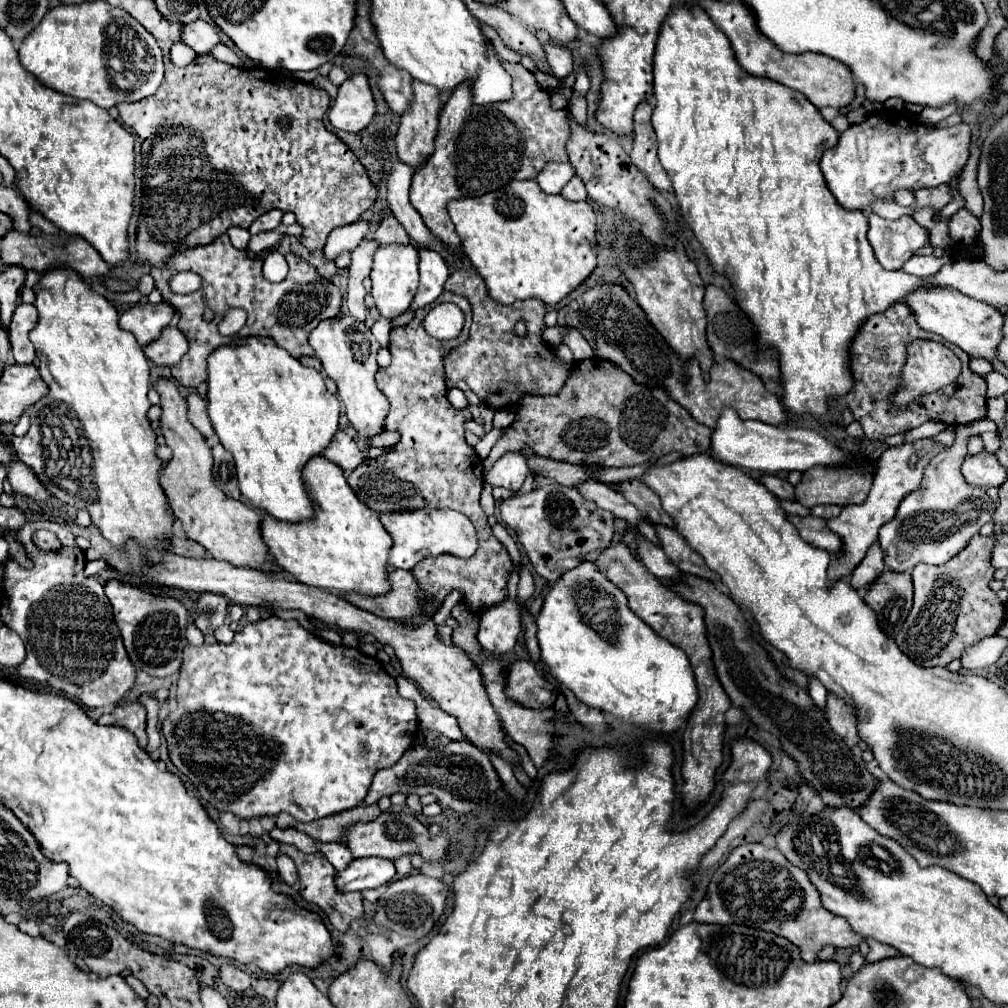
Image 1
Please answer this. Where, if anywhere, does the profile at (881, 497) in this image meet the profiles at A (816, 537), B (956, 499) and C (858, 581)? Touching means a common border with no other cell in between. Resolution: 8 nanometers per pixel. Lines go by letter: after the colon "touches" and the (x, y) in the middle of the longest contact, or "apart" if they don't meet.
A: touches (837, 534)
B: touches (910, 492)
C: touches (862, 558)

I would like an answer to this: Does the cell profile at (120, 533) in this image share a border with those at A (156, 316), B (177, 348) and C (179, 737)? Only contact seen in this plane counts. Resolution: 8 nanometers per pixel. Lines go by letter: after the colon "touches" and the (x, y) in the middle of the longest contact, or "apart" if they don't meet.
A: touches (128, 331)
B: touches (144, 354)
C: apart

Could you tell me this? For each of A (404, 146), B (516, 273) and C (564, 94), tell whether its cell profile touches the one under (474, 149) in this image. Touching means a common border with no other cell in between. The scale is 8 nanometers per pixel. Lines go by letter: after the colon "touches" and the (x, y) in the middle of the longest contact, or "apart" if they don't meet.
A: touches (434, 139)
B: touches (474, 196)
C: touches (552, 105)

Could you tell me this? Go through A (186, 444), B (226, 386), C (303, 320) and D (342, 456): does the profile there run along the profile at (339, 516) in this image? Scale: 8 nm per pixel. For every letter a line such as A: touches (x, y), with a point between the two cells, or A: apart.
A: touches (261, 536)
B: touches (305, 492)
C: apart
D: touches (334, 463)

